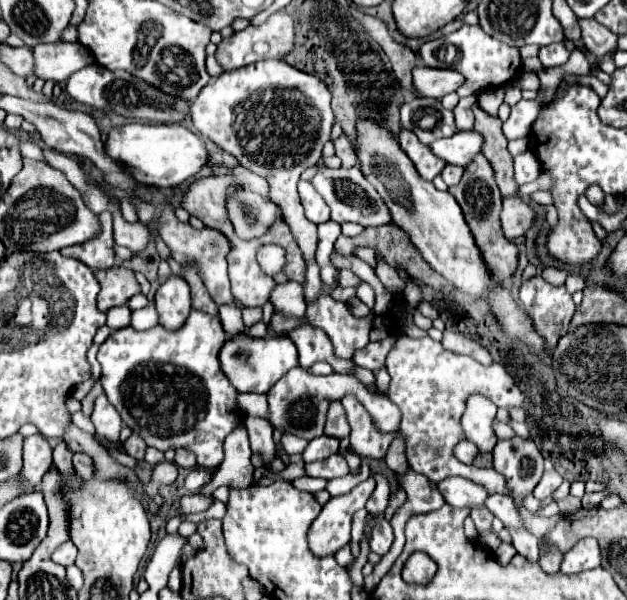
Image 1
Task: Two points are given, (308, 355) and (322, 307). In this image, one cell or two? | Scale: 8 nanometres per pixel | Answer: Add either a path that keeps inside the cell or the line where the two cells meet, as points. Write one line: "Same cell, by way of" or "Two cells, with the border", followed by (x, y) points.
Two cells, with the border (288, 336), (291, 330), (297, 329), (302, 325), (319, 327), (330, 338), (334, 355), (339, 357), (339, 360), (352, 360)

